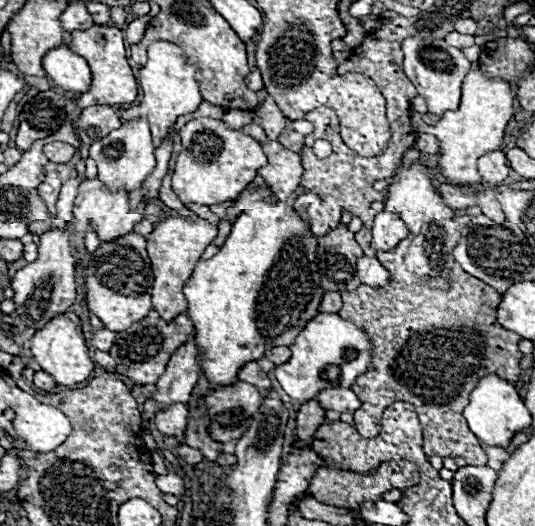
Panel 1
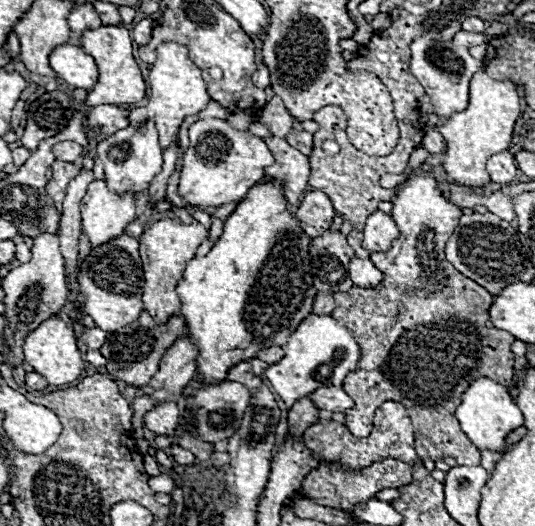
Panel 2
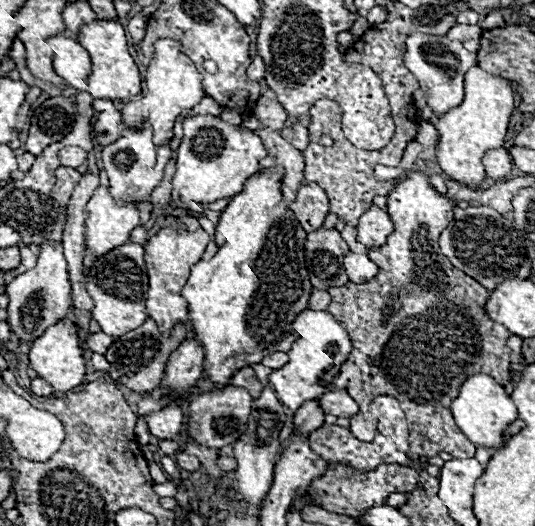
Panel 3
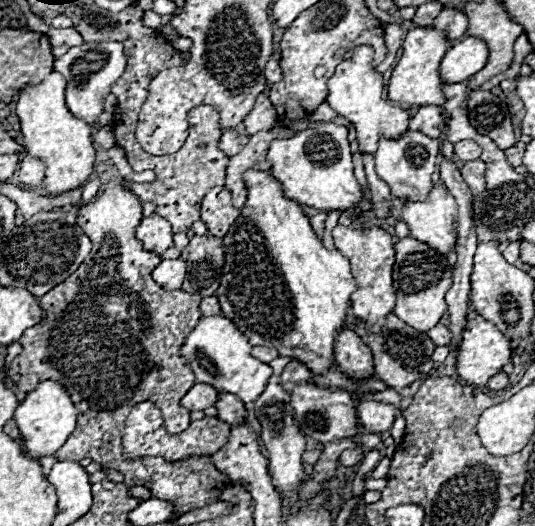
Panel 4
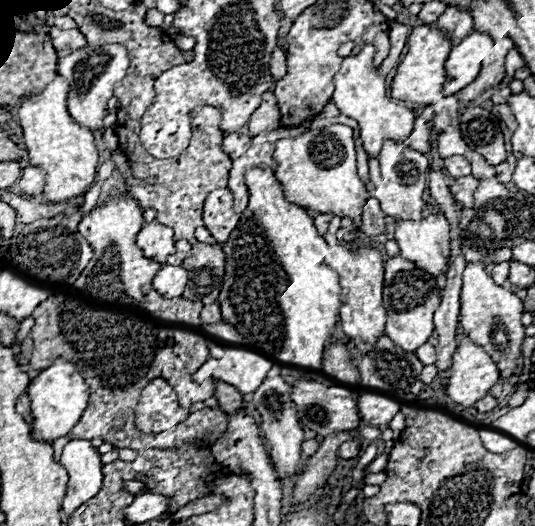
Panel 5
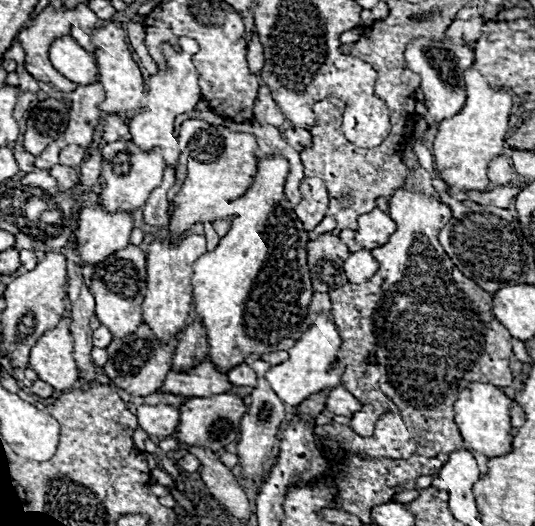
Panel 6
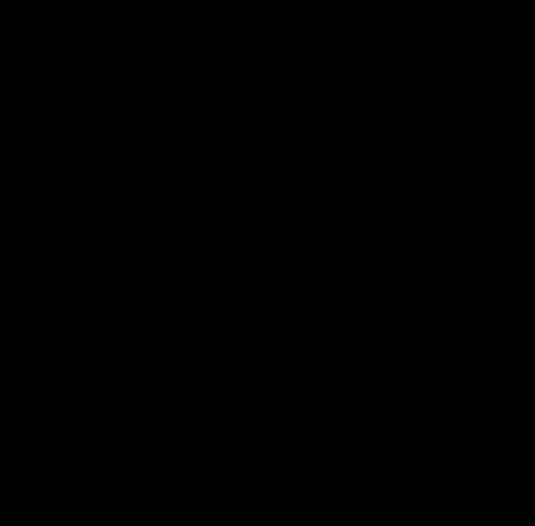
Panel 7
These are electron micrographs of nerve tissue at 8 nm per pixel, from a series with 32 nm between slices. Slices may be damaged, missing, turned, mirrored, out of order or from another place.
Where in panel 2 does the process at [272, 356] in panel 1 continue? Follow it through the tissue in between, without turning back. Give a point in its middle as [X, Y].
[273, 355]

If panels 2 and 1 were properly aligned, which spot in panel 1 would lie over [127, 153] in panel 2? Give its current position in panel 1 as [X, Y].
[119, 153]

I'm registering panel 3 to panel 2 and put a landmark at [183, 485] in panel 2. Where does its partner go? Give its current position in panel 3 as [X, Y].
[188, 491]

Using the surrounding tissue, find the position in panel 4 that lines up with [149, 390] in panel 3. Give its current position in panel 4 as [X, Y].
[390, 384]

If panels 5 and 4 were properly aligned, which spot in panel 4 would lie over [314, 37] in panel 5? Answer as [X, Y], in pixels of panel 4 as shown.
[309, 40]

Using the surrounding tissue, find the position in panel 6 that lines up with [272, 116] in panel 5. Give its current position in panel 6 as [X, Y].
[261, 111]

